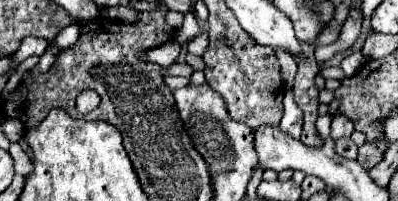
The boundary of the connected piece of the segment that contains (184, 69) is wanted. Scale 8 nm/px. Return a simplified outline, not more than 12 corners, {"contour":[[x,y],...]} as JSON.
{"contour":[[175,62],[165,75],[190,78],[194,70],[187,63]]}

